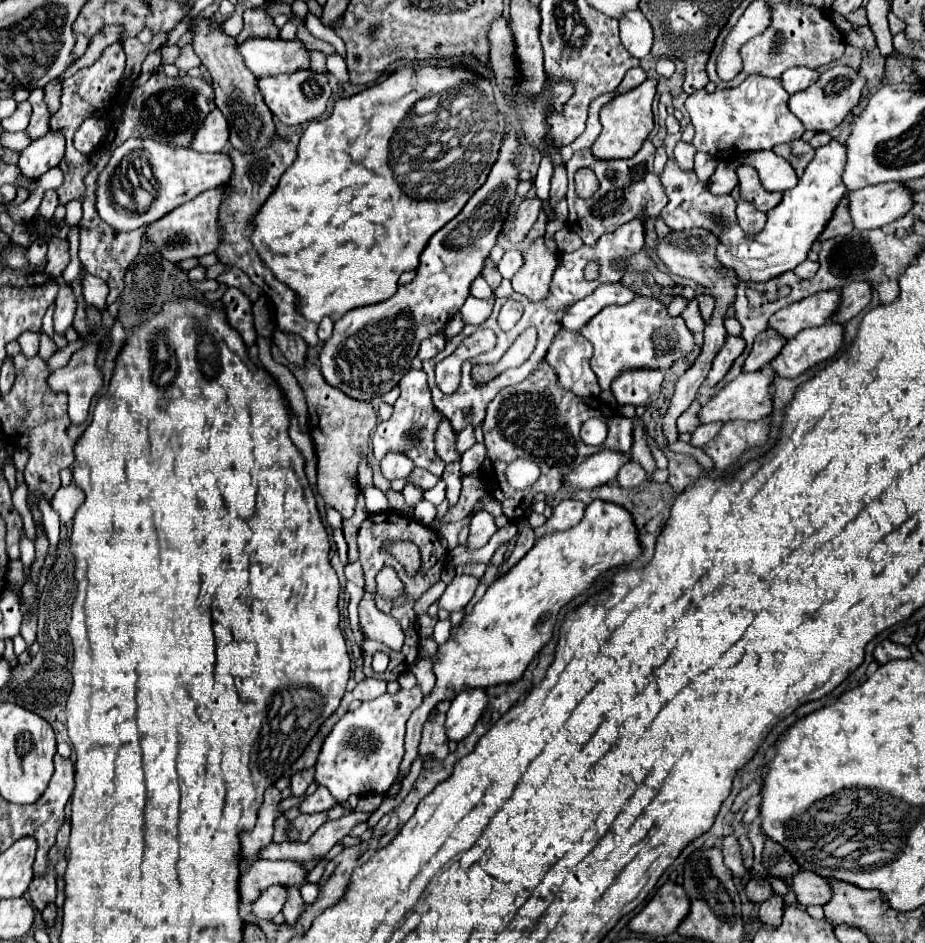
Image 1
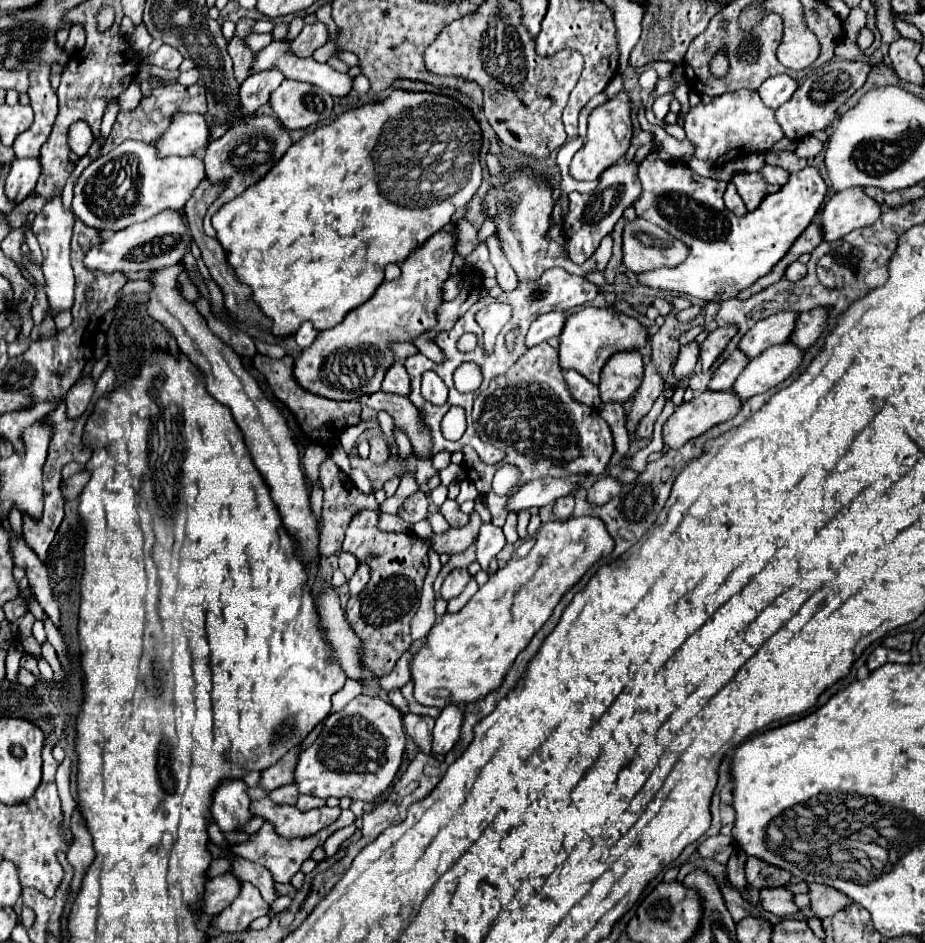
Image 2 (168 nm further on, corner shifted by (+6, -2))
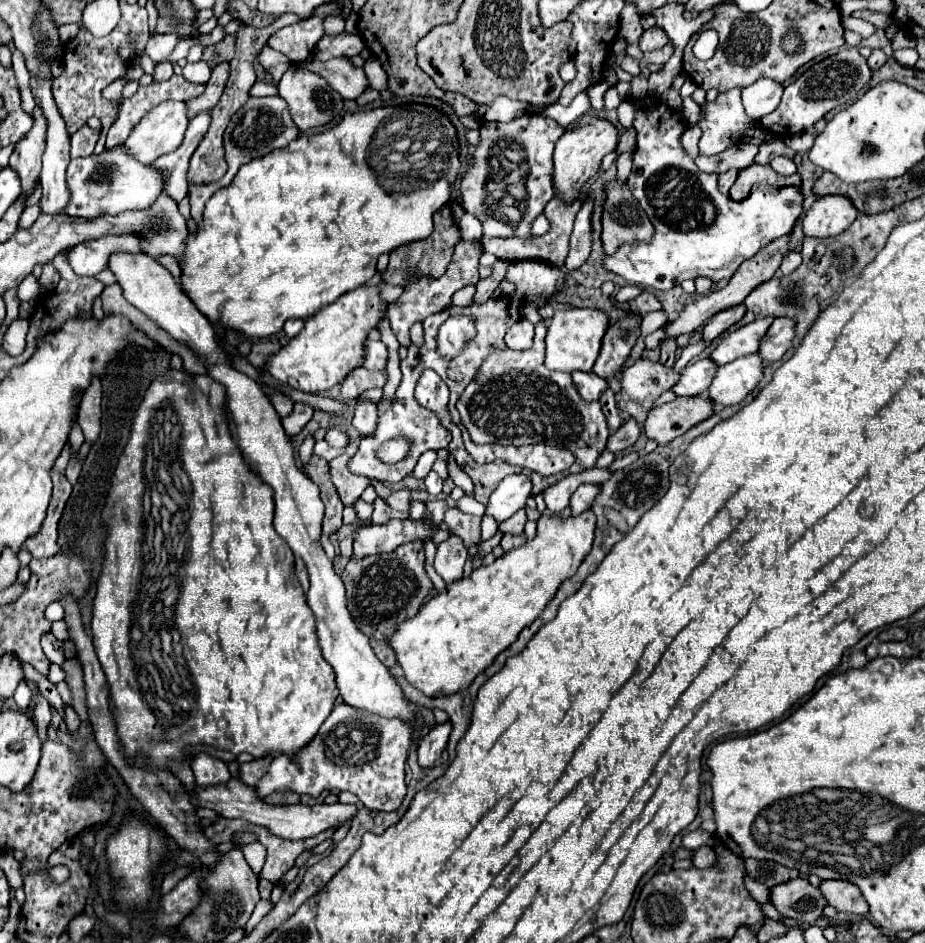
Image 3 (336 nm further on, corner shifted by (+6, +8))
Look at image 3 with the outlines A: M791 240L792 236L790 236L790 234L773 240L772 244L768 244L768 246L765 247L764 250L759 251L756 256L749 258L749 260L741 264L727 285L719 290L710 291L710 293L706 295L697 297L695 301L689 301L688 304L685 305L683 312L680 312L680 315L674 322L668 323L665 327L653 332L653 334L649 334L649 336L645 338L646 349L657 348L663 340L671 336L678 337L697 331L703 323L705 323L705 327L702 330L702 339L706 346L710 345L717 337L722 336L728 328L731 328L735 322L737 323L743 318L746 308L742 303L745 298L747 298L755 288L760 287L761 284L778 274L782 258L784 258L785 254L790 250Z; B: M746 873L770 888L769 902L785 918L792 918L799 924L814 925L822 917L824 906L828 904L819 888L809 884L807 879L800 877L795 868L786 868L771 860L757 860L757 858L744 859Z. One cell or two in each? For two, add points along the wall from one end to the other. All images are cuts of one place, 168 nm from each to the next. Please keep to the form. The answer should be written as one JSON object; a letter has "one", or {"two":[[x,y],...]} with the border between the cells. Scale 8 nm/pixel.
{"A":{"two":[[741,303],[718,311],[706,323]]},"B":{"two":[[799,877],[777,883],[770,889]]}}

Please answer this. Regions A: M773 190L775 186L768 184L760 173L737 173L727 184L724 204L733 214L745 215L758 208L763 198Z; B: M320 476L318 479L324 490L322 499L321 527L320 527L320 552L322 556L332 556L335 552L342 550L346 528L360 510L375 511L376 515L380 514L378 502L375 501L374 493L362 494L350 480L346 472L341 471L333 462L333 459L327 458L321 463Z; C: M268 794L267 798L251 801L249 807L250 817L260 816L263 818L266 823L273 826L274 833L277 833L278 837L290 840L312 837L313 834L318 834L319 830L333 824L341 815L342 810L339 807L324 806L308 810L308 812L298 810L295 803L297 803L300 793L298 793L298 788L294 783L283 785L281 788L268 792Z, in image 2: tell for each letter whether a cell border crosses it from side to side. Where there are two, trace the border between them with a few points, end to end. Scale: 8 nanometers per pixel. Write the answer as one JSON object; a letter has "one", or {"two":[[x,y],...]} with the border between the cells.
{"A":{"two":[[732,181],[739,196],[747,211]]},"B":"one","C":{"two":[[268,797],[277,804],[294,805]]}}

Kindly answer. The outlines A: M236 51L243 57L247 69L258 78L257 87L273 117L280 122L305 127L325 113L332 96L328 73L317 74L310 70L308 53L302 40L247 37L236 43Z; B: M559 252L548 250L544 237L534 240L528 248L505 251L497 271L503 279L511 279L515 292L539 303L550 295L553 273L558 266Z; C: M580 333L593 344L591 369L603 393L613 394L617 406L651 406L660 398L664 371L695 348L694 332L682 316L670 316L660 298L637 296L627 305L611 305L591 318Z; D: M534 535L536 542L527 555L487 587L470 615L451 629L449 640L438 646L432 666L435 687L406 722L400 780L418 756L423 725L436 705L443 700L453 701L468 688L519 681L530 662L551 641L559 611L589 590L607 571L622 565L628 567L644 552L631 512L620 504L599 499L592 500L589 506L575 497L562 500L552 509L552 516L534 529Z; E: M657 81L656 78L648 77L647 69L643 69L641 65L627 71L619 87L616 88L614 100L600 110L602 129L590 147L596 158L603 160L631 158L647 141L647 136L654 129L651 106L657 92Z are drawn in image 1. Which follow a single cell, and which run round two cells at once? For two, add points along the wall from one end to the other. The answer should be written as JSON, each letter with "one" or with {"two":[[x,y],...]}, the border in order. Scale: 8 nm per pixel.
{"A":{"two":[[309,69],[297,68],[294,71],[263,75],[258,78]]},"B":{"two":[[522,248],[523,262],[512,279]]},"C":{"two":[[663,371],[623,371],[610,384],[609,392]]},"D":{"two":[[586,506],[582,517],[572,528],[554,531],[536,540]]},"E":{"two":[[648,78],[631,90],[616,95]]}}

